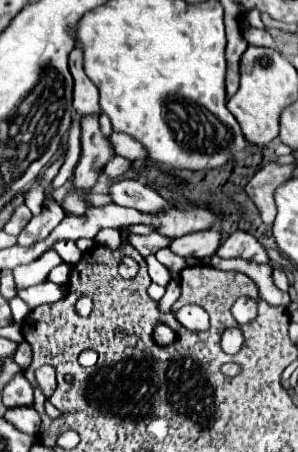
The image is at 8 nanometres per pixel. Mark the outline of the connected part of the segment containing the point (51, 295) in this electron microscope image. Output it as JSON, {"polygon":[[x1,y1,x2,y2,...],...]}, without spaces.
{"polygon":[[39,283,35,287,27,287,27,289,19,289,17,295,33,309,37,305,43,303,55,303,61,297,65,297,65,287,63,285,55,285,55,283]]}

